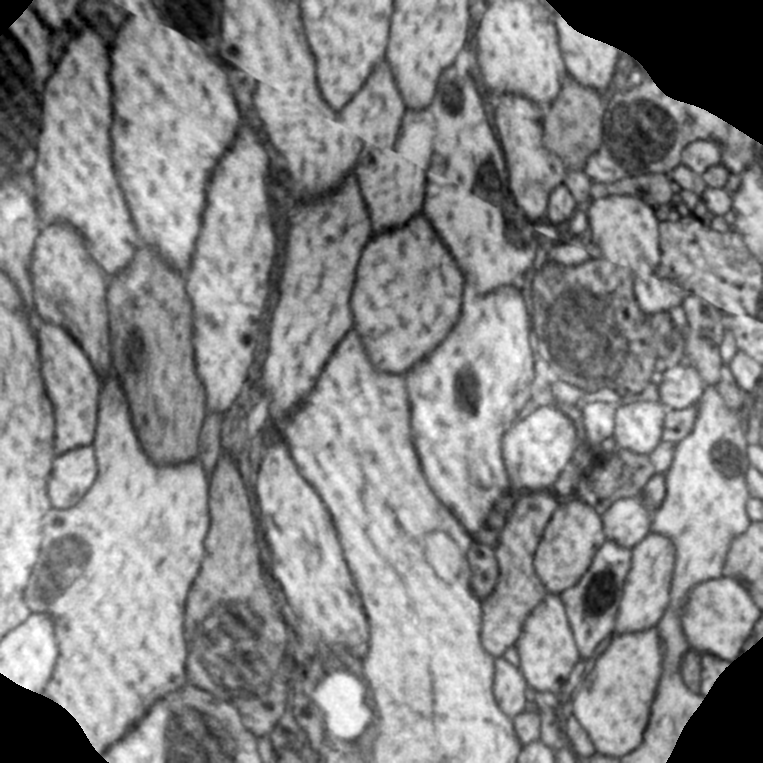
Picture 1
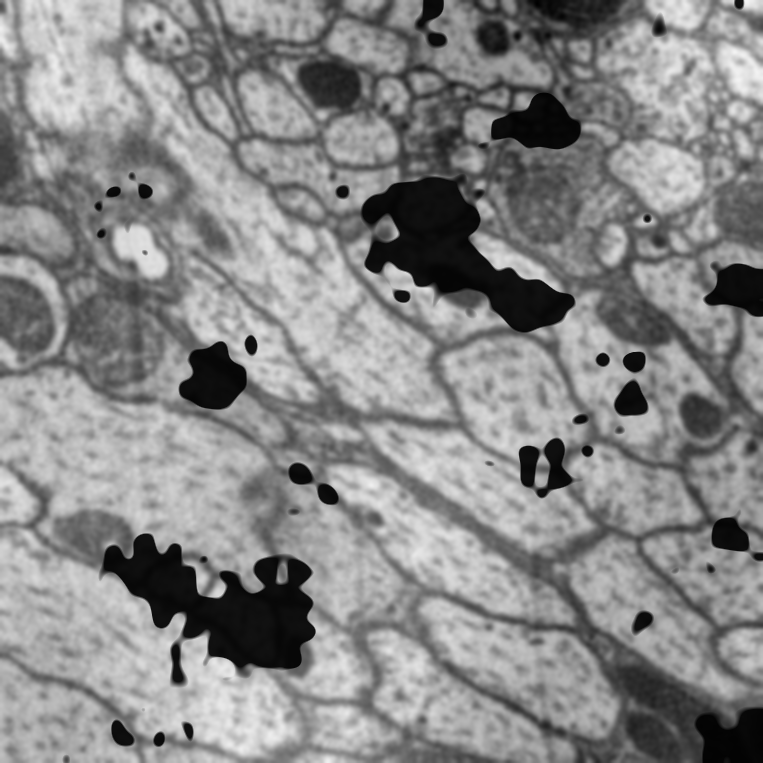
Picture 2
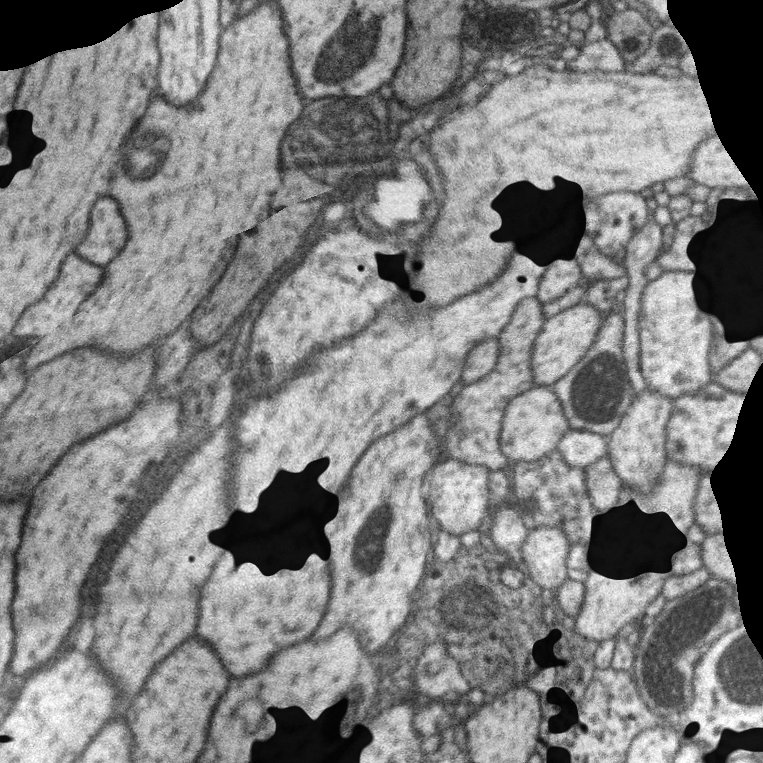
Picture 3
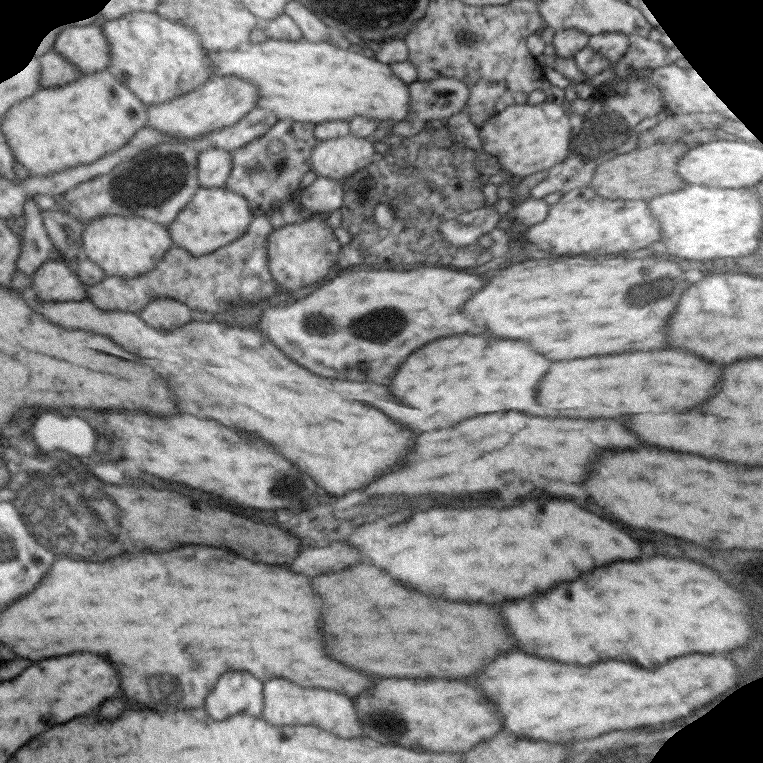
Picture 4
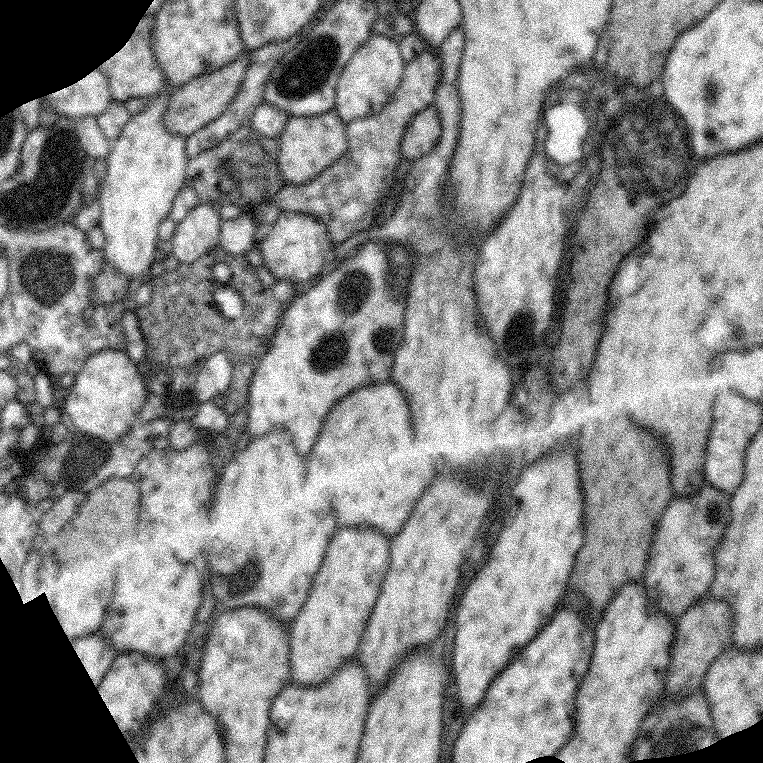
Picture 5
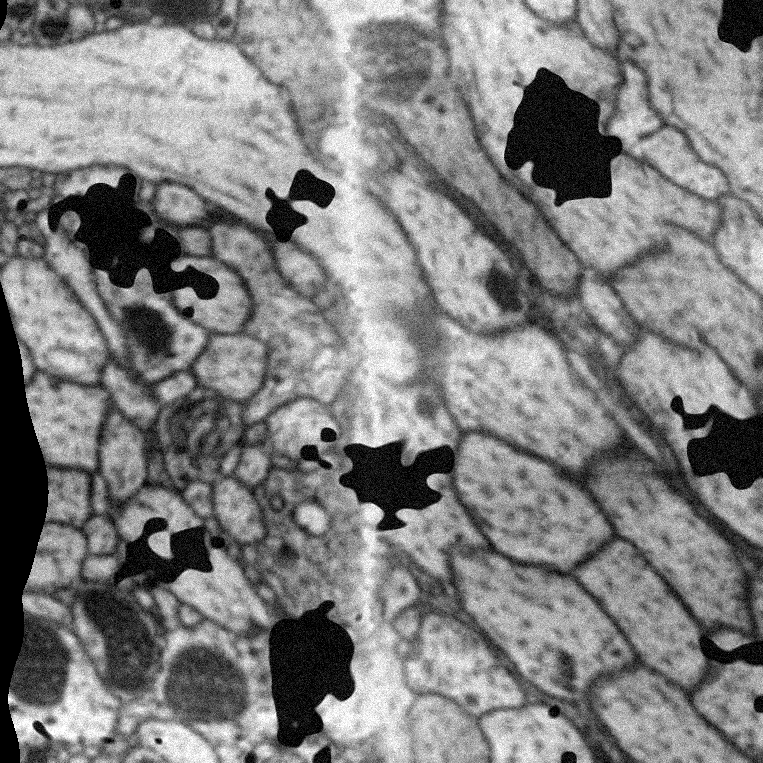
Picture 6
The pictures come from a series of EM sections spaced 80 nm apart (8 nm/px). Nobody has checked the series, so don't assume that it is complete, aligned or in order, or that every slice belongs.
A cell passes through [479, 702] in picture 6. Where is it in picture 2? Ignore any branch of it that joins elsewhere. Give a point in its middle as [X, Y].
[675, 287]

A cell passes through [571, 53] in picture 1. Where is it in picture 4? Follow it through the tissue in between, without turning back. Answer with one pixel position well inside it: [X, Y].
[728, 165]

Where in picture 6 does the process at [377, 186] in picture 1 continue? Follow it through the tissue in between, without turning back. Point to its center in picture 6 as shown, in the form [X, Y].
[634, 593]

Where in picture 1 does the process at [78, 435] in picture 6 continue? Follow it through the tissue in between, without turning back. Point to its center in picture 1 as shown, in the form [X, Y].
[717, 616]

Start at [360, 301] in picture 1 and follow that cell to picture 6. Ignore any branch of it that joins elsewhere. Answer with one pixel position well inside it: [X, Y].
[542, 521]

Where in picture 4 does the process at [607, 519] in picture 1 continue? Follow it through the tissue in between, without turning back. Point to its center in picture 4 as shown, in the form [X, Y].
[215, 167]

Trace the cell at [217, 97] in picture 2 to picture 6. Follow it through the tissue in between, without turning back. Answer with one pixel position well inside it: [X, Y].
[180, 206]

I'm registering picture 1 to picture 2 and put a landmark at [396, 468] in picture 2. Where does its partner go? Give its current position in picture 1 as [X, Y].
[269, 338]

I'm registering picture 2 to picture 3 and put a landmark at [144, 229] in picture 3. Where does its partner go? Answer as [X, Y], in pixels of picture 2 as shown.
[185, 532]

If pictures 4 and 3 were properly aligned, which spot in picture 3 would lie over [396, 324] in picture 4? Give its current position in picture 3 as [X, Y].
[363, 569]

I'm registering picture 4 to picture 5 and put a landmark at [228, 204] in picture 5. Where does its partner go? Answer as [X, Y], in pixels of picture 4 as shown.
[301, 174]

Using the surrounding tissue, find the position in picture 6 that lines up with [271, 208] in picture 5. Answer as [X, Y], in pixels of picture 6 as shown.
[254, 424]

